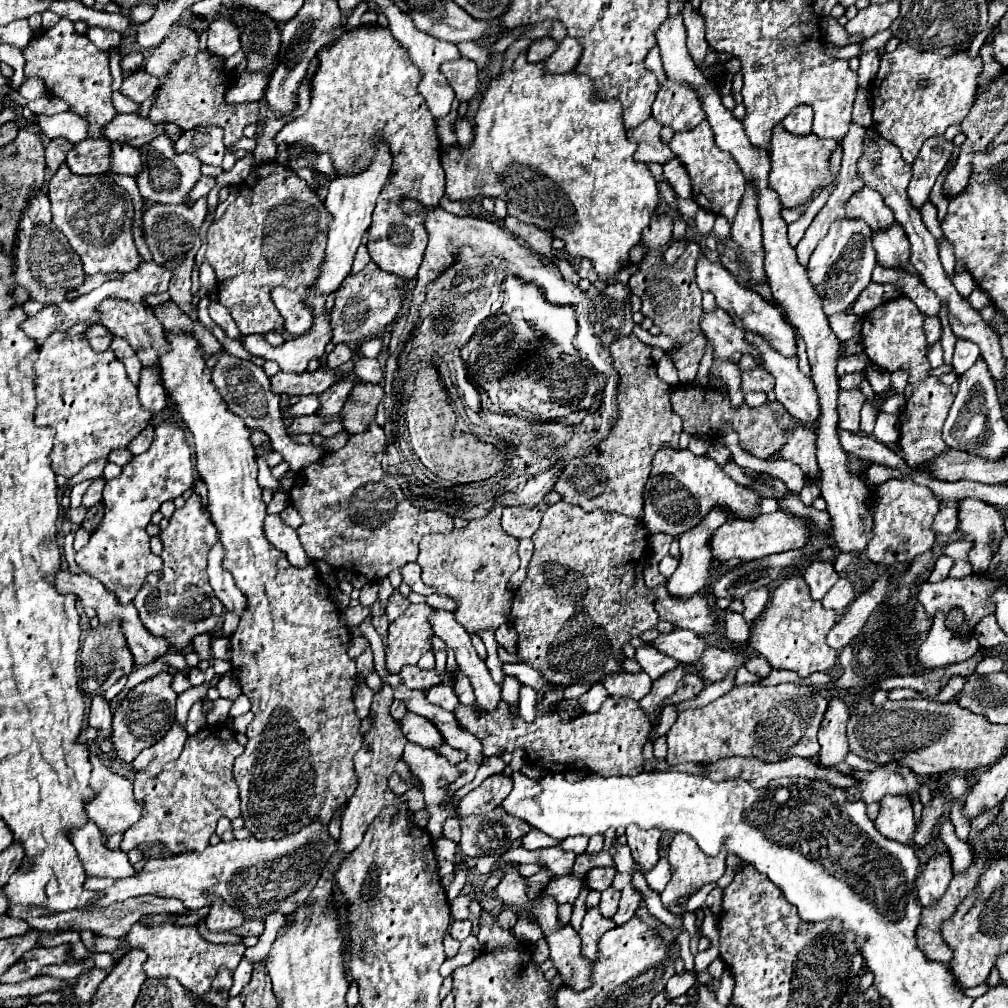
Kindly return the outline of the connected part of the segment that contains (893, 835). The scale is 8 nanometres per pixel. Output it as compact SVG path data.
M884 796L880 800L880 812L874 820L876 830L896 842L912 844L912 836L916 832L912 804L906 796Z

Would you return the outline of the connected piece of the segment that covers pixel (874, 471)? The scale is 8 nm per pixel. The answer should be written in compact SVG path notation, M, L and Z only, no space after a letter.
M870 466L870 470L866 472L866 484L882 484L884 480L890 478L900 478L900 476L896 476L896 472L892 472L890 468L876 468L876 466Z

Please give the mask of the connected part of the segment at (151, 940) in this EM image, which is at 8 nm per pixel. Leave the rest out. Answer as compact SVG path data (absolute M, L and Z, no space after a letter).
M170 914L170 918L160 924L144 924L136 922L130 932L124 936L130 948L140 948L148 954L148 960L142 964L142 970L148 978L178 978L178 982L192 990L194 994L202 996L210 990L212 980L216 978L220 968L226 968L228 972L234 972L240 962L240 944L214 944L200 936L198 924L192 926L180 926L174 920L180 918L180 914Z

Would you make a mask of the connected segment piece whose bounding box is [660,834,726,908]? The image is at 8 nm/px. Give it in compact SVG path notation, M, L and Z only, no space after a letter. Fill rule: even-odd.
M676 834L674 836L674 840L670 844L670 850L668 850L668 862L672 866L672 878L666 884L664 892L660 892L660 900L662 900L662 904L666 908L680 904L680 898L690 898L702 886L718 882L722 878L724 870L726 870L726 856L724 856L724 852L720 856L714 856L714 858L706 856L704 852L700 852L700 848L696 848L696 842L690 836L684 836L684 834Z

